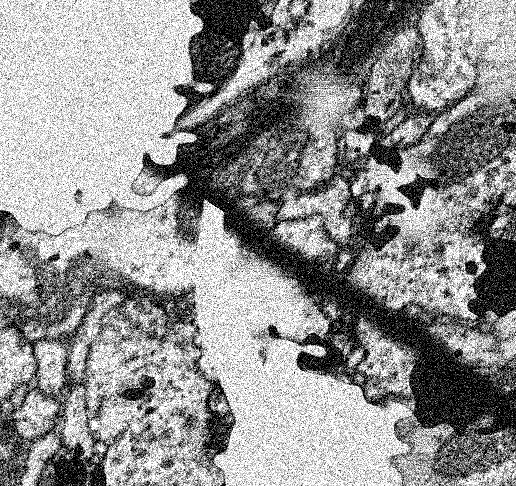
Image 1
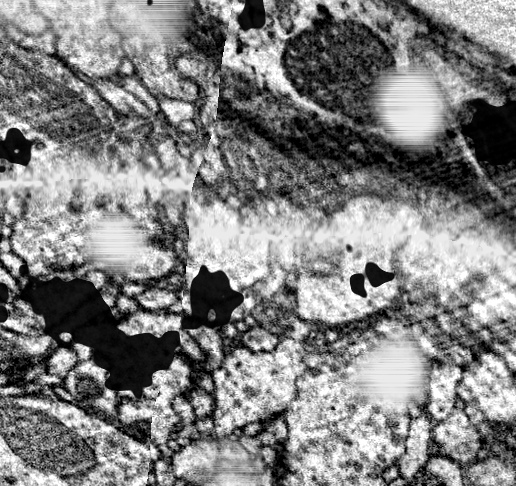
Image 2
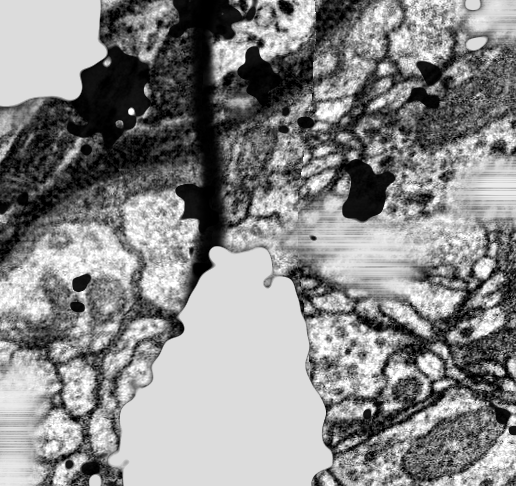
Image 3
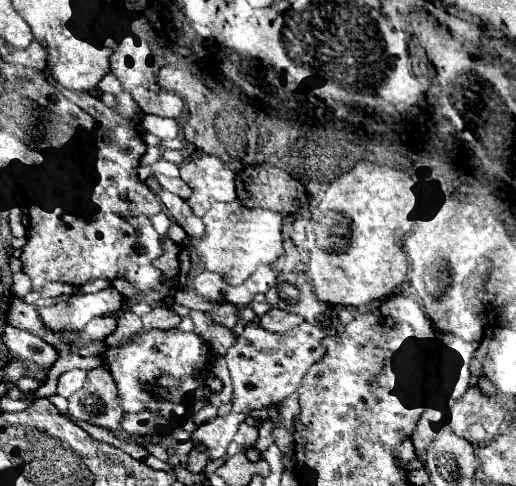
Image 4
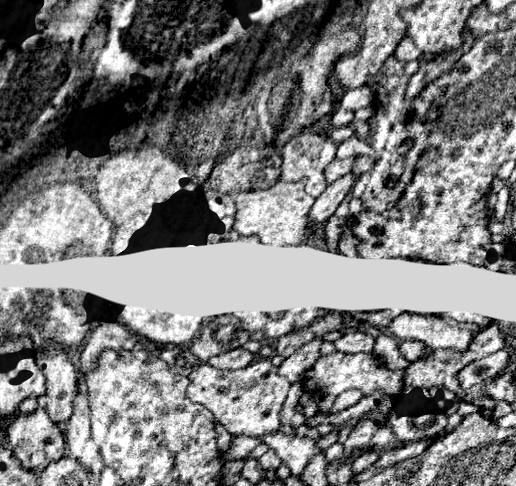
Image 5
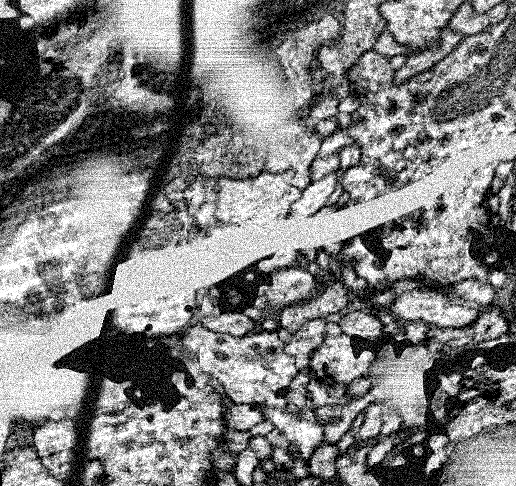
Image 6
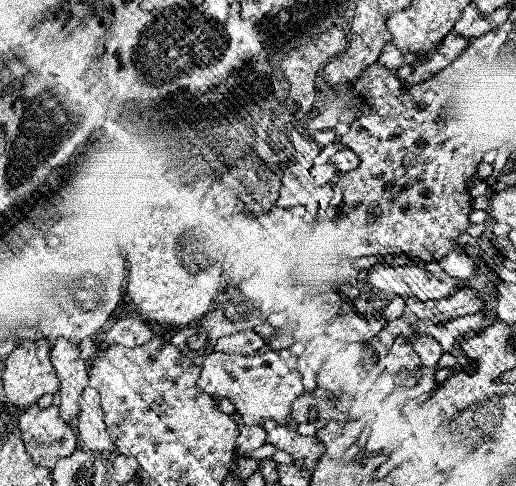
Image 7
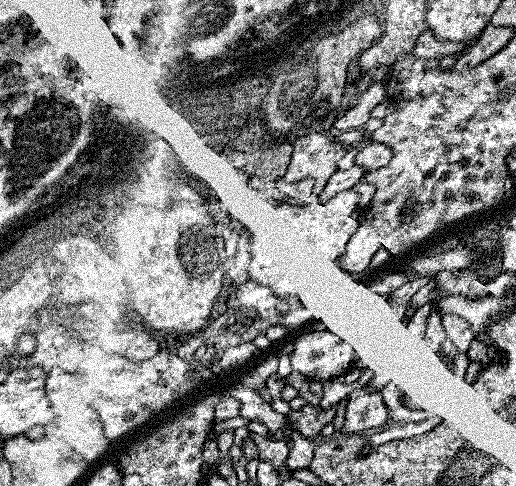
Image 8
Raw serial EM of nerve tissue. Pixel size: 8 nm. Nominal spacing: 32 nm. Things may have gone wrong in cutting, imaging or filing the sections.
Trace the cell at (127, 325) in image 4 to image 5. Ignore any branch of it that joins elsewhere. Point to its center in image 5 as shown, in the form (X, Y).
(386, 347)

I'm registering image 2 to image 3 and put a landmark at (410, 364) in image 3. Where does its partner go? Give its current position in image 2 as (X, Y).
(84, 360)

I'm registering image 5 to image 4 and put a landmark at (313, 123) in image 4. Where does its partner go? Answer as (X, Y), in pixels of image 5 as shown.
(202, 103)

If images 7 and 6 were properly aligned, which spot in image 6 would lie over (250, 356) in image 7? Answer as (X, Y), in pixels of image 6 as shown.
(237, 337)

